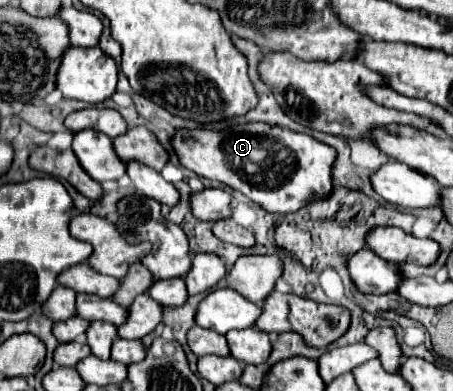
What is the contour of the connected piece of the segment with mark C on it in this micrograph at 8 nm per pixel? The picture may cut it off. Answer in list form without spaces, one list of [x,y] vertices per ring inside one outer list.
[[[232,123],[230,127],[226,127],[224,131],[216,131],[216,129],[178,129],[174,133],[174,137],[170,139],[180,163],[194,171],[198,177],[204,177],[204,179],[214,179],[214,181],[220,181],[240,193],[244,193],[246,197],[250,197],[254,203],[260,203],[266,211],[270,213],[290,213],[290,211],[298,211],[300,207],[304,207],[312,197],[324,197],[332,191],[332,177],[330,177],[330,169],[332,169],[332,163],[336,159],[336,151],[332,147],[328,147],[326,143],[320,143],[316,141],[314,137],[310,135],[304,135],[304,133],[296,133],[296,131],[290,131],[286,127],[278,127],[278,125],[270,125],[270,123]]]

